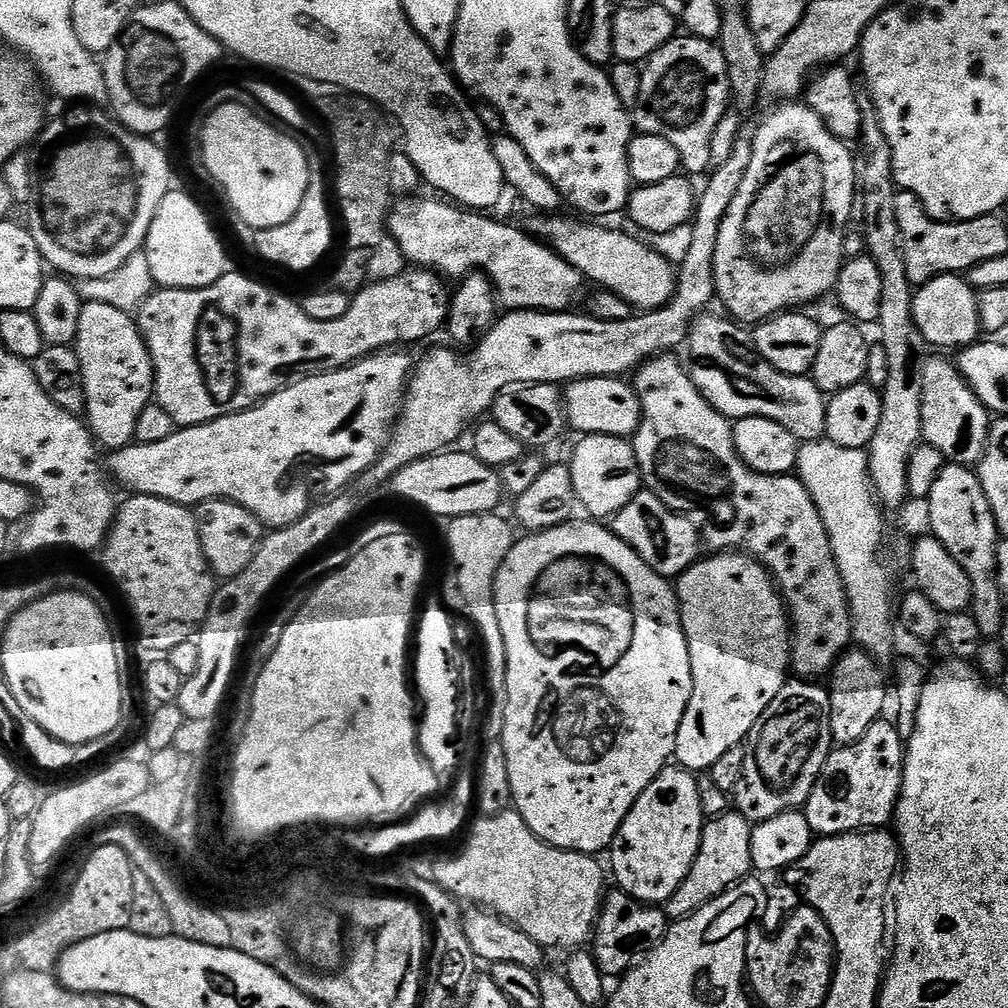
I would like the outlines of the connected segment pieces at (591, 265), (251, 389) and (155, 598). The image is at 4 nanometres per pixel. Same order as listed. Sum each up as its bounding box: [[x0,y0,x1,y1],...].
[[528,214,676,312],[138,268,450,428],[104,494,214,654]]

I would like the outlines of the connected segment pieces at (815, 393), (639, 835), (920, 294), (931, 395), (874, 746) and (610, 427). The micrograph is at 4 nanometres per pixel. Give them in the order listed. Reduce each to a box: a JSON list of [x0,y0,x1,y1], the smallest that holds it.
[[688,312,827,443],[610,766,706,906],[912,274,982,350],[922,357,992,467],[802,718,905,837],[563,376,640,438]]

